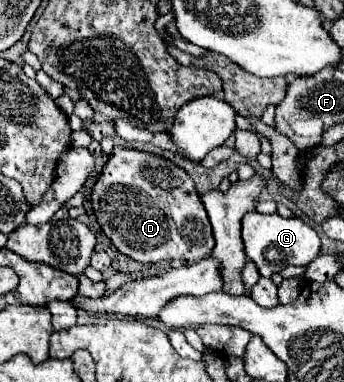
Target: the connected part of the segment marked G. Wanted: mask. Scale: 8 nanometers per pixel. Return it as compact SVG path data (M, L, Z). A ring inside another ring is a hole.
M257 210L247 212L243 216L243 242L245 242L245 254L251 262L257 264L259 274L265 278L271 278L271 274L281 272L287 264L293 266L307 266L319 256L321 240L319 234L301 218L283 218L277 212L275 214L261 214Z

